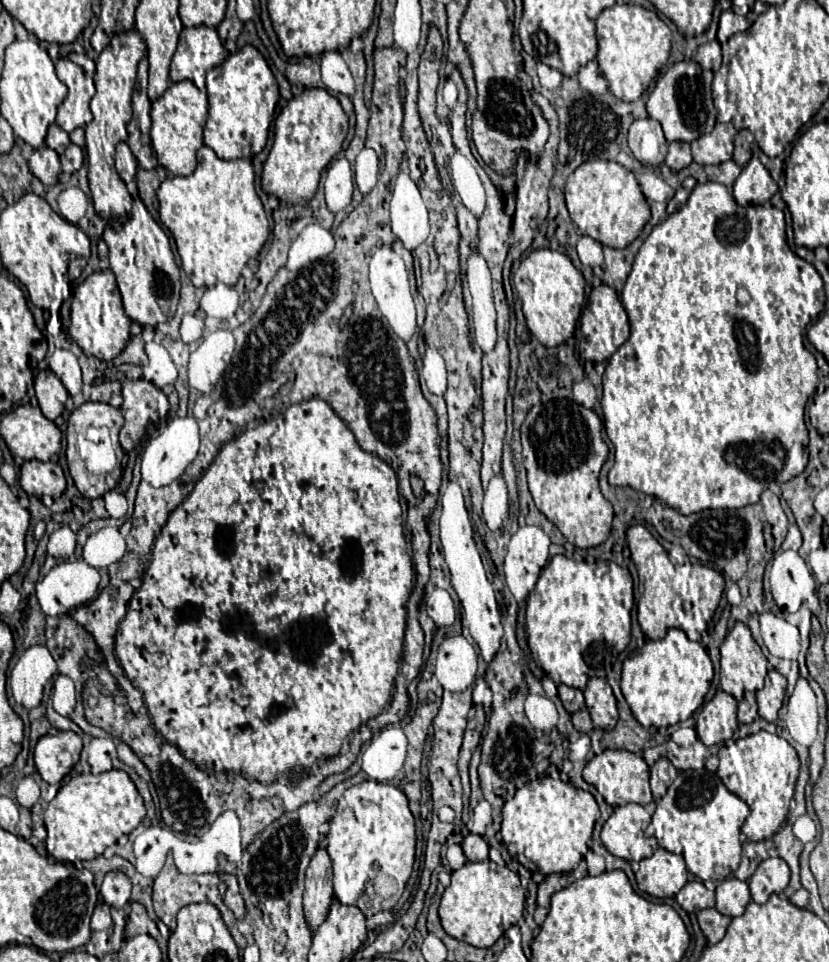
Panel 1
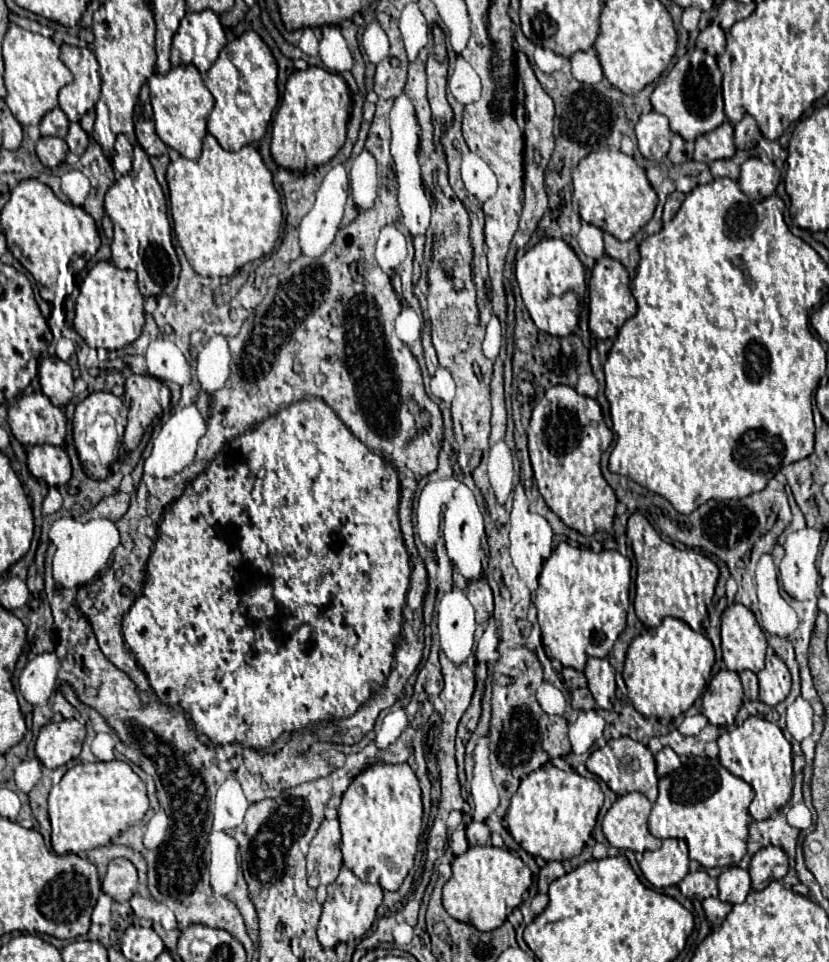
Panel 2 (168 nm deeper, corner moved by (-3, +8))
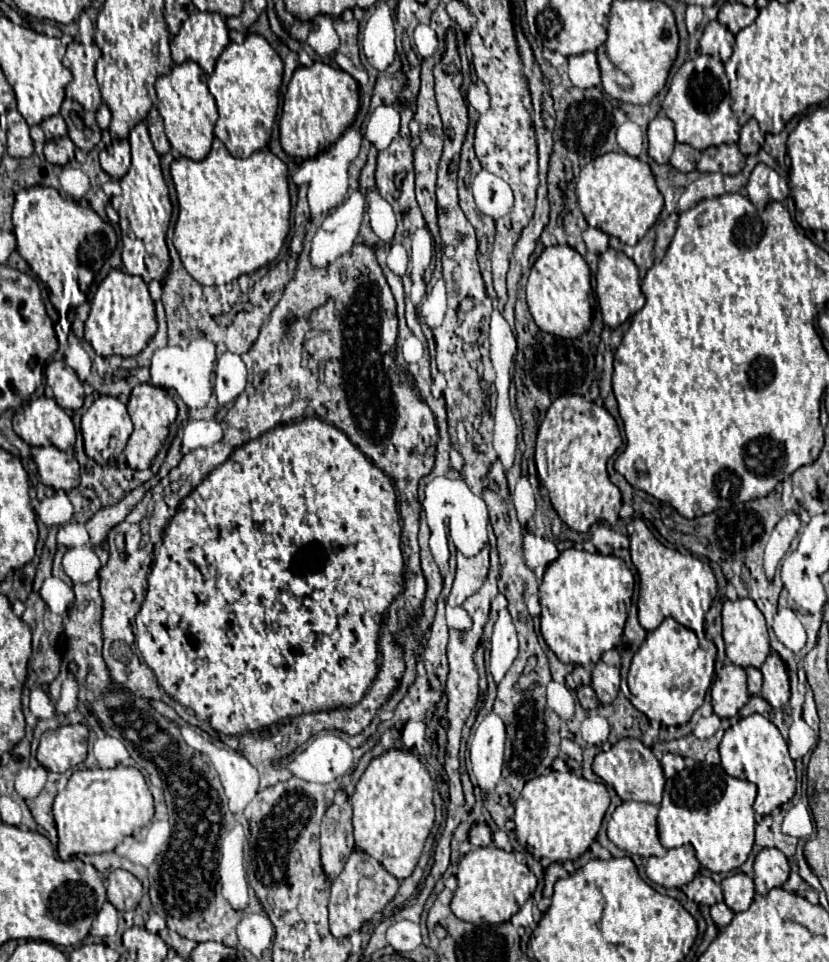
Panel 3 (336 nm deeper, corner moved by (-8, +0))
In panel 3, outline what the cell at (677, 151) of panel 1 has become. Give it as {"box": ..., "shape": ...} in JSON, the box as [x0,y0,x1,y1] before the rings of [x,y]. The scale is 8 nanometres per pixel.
{"box":[670,144,696,172],"shape":[[[676,144],[674,154],[670,158],[670,164],[680,170],[680,172],[692,172],[696,166],[696,156],[694,150],[688,144]]]}

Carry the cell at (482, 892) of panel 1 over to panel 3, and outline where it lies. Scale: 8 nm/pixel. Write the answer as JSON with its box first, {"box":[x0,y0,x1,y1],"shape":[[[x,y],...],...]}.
{"box":[450,846,536,924],"shape":[[[496,846],[470,850],[458,864],[458,888],[450,902],[450,908],[456,918],[472,924],[504,924],[508,922],[522,904],[536,890],[536,876],[528,866],[518,862],[512,852],[504,852]]]}

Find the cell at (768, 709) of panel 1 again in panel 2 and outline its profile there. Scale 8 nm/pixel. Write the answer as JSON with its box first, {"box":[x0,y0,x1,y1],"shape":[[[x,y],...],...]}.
{"box":[757,656,791,706],"shape":[[[767,656],[765,668],[757,674],[759,678],[759,700],[777,706],[781,700],[787,698],[791,690],[791,674],[787,666],[781,662],[779,656]]]}

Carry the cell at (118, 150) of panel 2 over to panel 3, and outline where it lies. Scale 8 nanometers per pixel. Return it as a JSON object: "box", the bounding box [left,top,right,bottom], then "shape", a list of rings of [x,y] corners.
{"box":[100,140,130,180],"shape":[[[128,140],[118,142],[118,144],[102,150],[100,164],[114,180],[120,180],[130,168],[130,144],[128,144]]]}

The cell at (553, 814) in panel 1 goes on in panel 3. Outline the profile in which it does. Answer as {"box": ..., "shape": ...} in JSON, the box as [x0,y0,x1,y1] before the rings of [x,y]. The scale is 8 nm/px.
{"box":[514,770,610,864],"shape":[[[550,770],[524,786],[514,814],[516,838],[534,858],[548,858],[550,862],[560,864],[576,860],[596,840],[608,804],[610,796],[602,782],[588,782],[574,772],[562,774]]]}

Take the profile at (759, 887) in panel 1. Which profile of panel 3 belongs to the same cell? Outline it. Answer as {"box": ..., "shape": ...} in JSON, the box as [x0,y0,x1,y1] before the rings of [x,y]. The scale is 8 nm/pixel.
{"box":[754,848,790,894],"shape":[[[764,848],[754,860],[754,884],[758,894],[768,894],[772,888],[782,886],[788,880],[790,864],[786,856],[776,848]]]}

